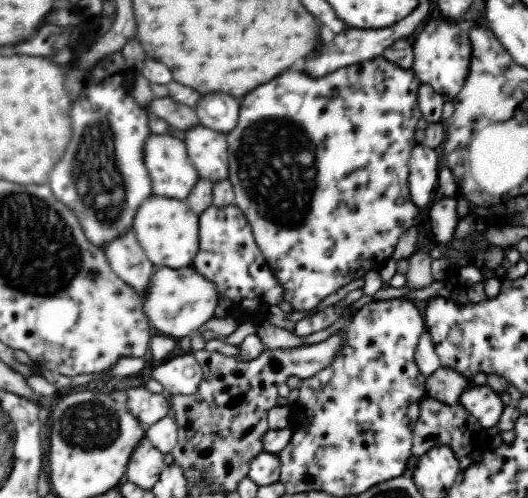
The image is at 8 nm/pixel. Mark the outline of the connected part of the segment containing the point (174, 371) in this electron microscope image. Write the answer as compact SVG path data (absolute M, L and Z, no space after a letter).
M192 353L173 357L171 362L157 366L153 378L163 385L168 396L192 395L202 381L202 369Z

